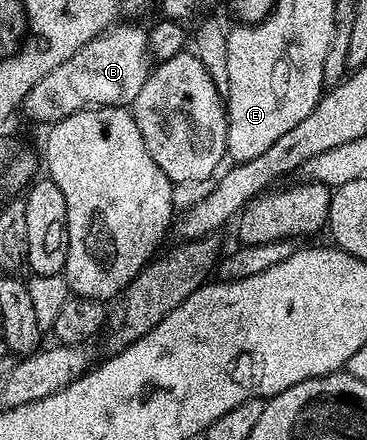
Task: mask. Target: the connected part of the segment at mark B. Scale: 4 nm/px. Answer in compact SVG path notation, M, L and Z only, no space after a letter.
M116 23L111 28L106 29L104 33L99 33L89 43L85 43L85 47L81 47L73 55L69 55L69 59L65 59L65 63L61 63L61 67L53 67L53 71L49 71L49 75L45 75L45 79L40 79L33 87L33 91L29 91L29 95L25 95L23 104L21 106L21 113L24 113L31 121L47 121L46 123L54 123L65 119L74 113L80 113L82 109L109 109L112 107L127 107L132 103L130 101L138 102L143 92L143 85L147 81L147 75L153 68L153 58L150 49L147 47L147 35L141 28L138 29L135 25L123 25L127 23Z

